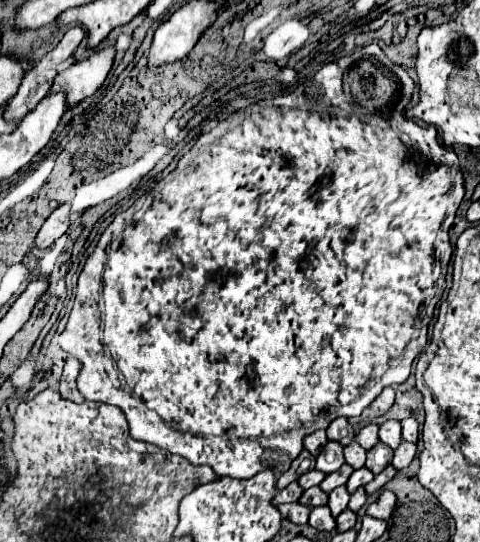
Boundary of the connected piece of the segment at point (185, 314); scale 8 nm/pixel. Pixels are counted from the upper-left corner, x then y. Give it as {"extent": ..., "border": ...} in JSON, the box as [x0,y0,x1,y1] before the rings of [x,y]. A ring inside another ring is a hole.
{"extent":[60,43,464,479],"border":[[[376,43],[362,47],[362,51],[356,51],[354,55],[346,55],[338,61],[322,65],[322,69],[308,81],[308,89],[304,85],[298,85],[290,93],[276,95],[272,99],[262,99],[248,105],[246,109],[234,111],[212,131],[204,133],[192,145],[192,149],[180,157],[176,169],[166,175],[160,183],[156,183],[152,191],[142,195],[132,207],[128,207],[120,215],[116,215],[101,235],[94,253],[86,259],[86,265],[78,277],[78,291],[68,317],[68,325],[60,335],[60,347],[82,363],[78,375],[78,389],[84,399],[120,407],[128,419],[130,435],[138,441],[154,443],[170,453],[182,455],[194,465],[210,465],[220,477],[230,475],[236,479],[250,479],[258,471],[268,467],[274,469],[276,475],[288,471],[290,463],[304,449],[302,441],[306,437],[306,429],[292,427],[306,425],[310,429],[320,417],[332,413],[330,407],[336,407],[334,411],[338,417],[358,417],[384,387],[404,383],[410,375],[414,353],[418,357],[418,353],[426,347],[428,341],[428,323],[433,319],[434,305],[437,304],[434,299],[437,283],[438,299],[442,299],[444,269],[452,255],[452,247],[448,243],[448,229],[452,227],[456,209],[464,199],[464,179],[458,167],[458,157],[450,151],[448,163],[440,163],[438,157],[434,157],[432,153],[428,153],[430,157],[422,157],[420,153],[420,145],[438,143],[436,131],[432,131],[434,127],[428,127],[430,131],[420,131],[426,127],[420,127],[404,115],[406,103],[412,97],[412,87],[414,81],[410,79],[410,75],[402,67],[394,65]],[[228,431],[230,437],[254,437],[254,441],[218,437],[228,435]]]}

